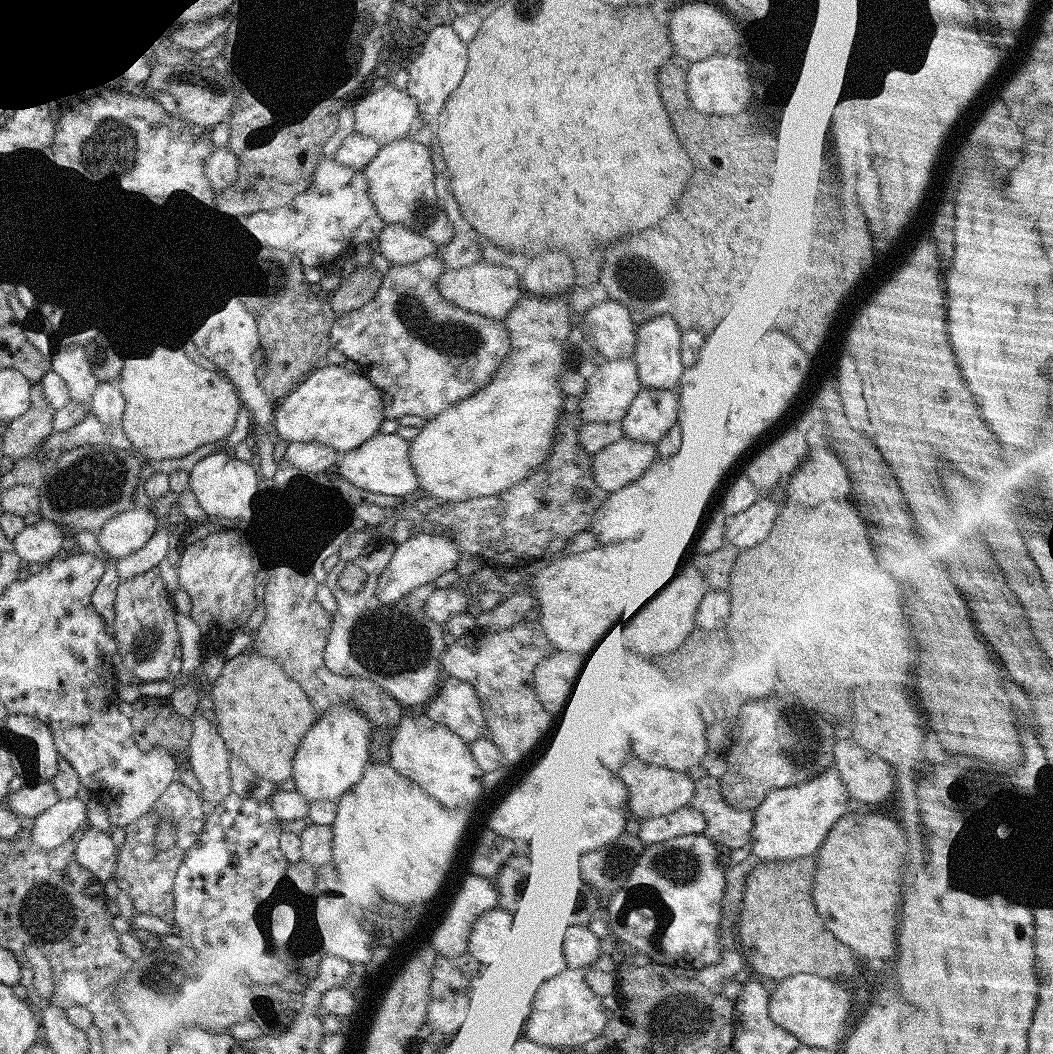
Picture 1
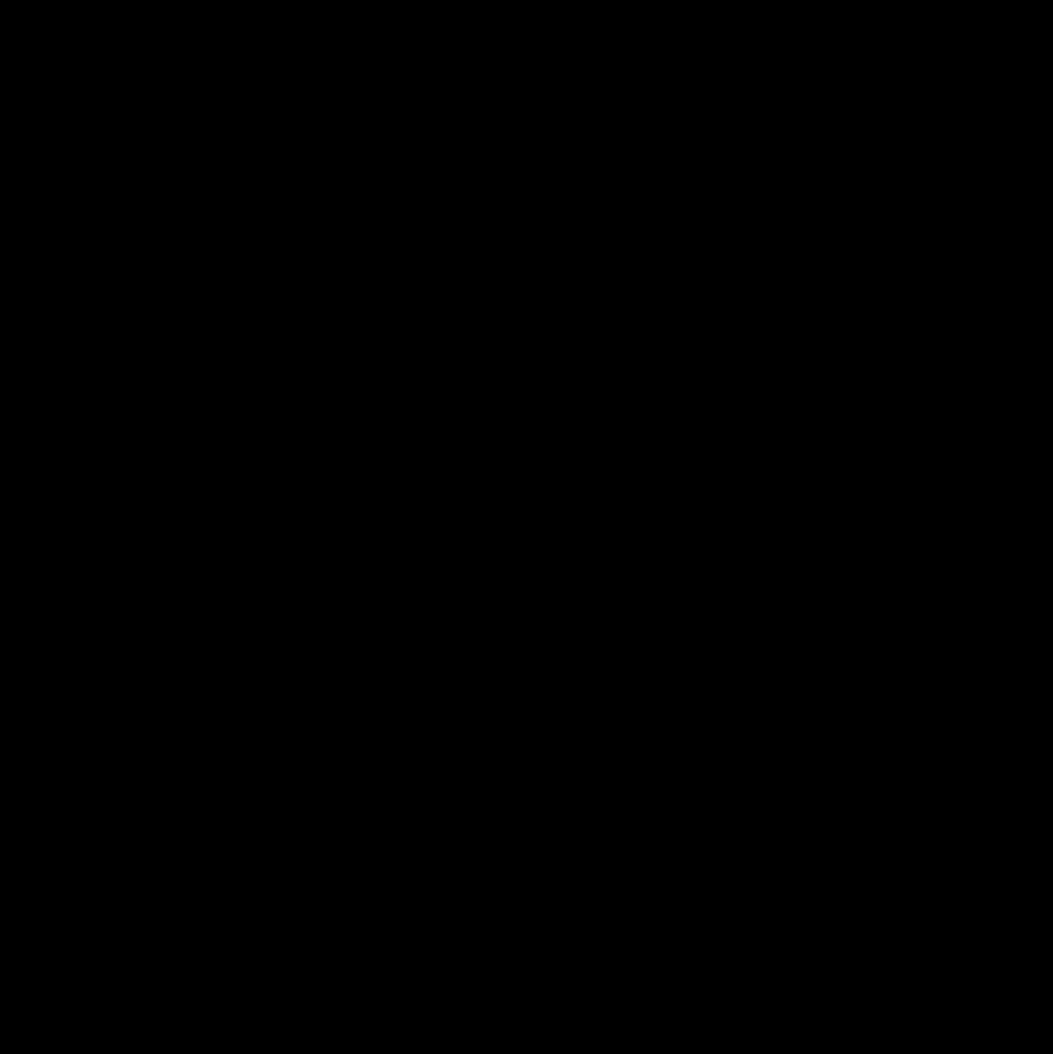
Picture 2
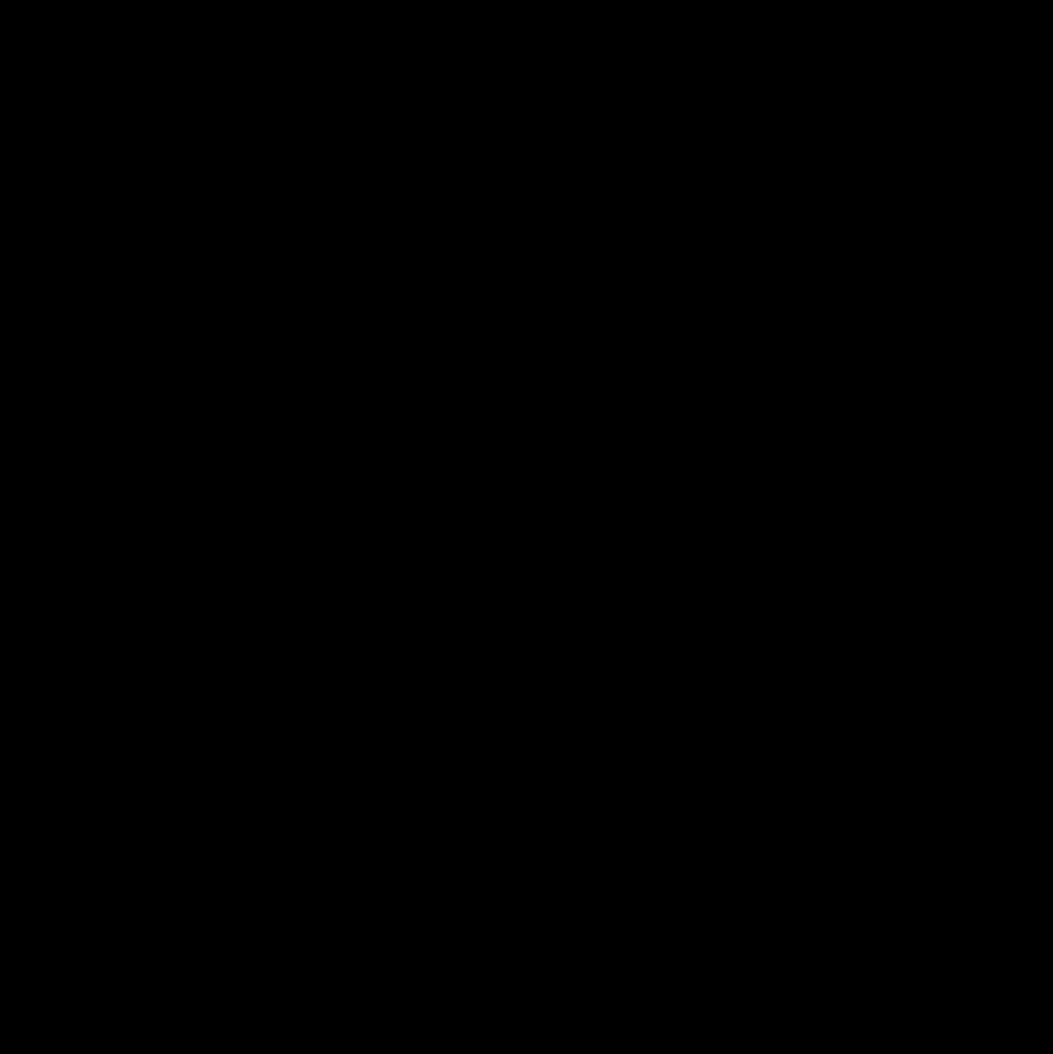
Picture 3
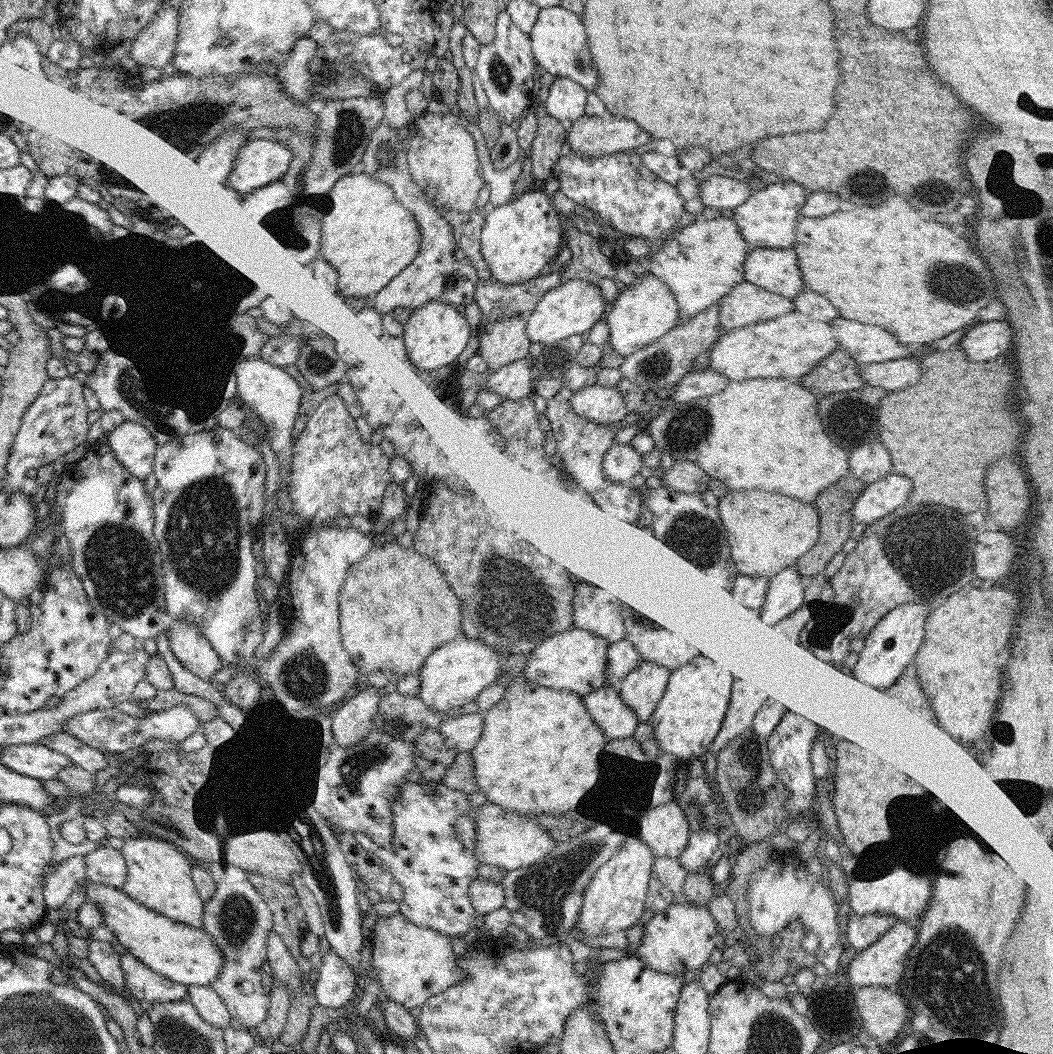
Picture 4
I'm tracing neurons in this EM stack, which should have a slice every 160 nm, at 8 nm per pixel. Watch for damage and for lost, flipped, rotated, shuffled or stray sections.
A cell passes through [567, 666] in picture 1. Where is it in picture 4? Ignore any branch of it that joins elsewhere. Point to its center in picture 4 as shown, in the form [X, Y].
[765, 533]

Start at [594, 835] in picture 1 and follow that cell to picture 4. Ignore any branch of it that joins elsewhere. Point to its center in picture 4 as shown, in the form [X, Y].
[697, 699]

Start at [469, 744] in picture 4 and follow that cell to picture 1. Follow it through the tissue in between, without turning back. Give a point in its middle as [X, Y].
[316, 845]

